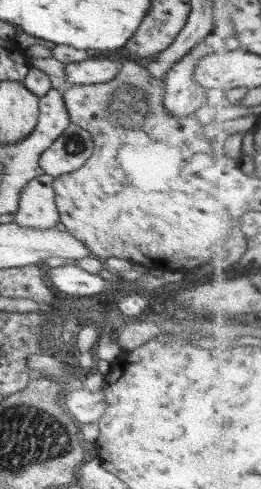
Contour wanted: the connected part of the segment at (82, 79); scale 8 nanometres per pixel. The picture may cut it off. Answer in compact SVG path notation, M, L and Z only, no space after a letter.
M99 56L97 59L89 58L83 62L66 64L64 67L66 84L67 86L90 85L113 80L120 74L120 66L123 63L123 61L113 62L104 56Z

